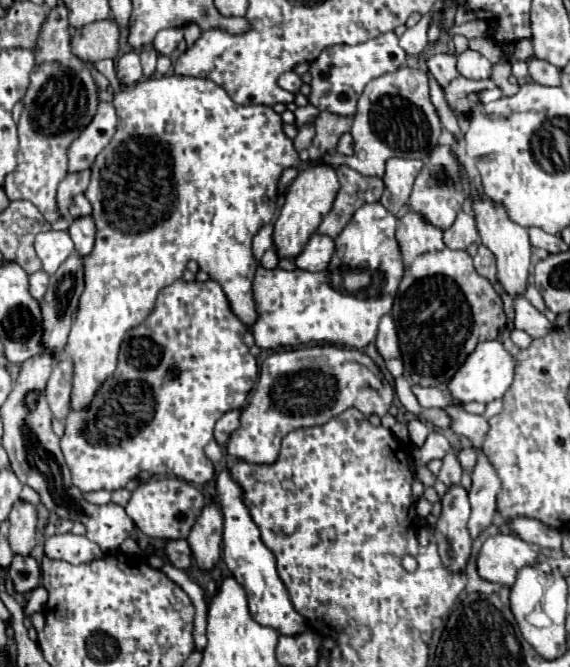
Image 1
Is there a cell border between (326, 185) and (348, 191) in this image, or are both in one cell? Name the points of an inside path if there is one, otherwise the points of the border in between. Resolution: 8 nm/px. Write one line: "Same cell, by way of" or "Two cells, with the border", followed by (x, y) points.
Two cells, with the border (316, 233), (318, 227), (320, 226), (320, 223), (325, 219), (325, 216), (329, 214), (331, 208), (333, 207), (335, 196), (339, 191), (339, 180)

